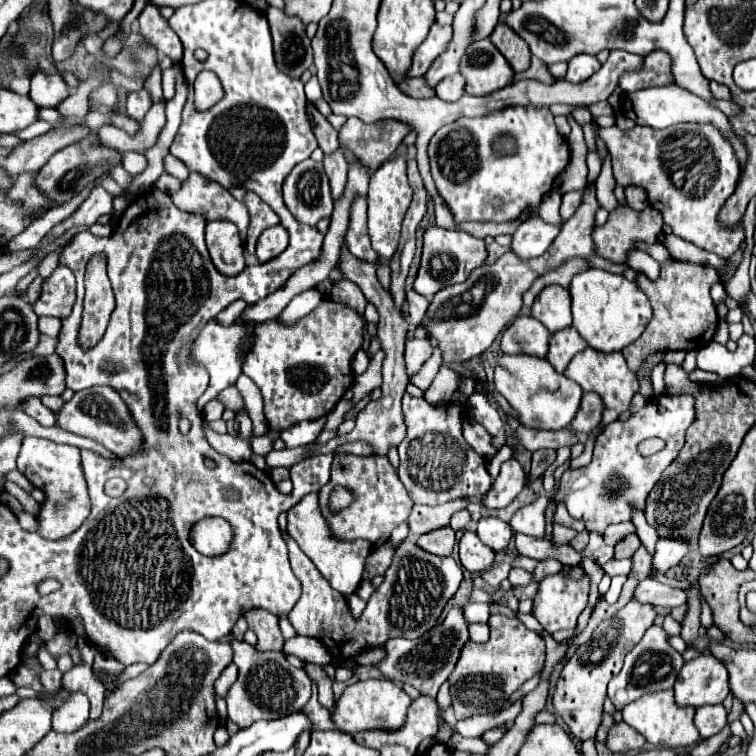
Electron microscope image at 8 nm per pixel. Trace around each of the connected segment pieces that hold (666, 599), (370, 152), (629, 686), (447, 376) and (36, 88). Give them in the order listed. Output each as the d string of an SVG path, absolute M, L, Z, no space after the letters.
M646 578L642 580L634 590L634 600L638 598L640 604L652 604L652 606L680 606L686 602L686 592L680 588L672 588L668 584L662 584L658 580Z
M348 118L340 128L340 142L352 150L362 164L366 164L370 170L376 170L394 154L408 132L410 126L402 126L402 122L394 120L364 124L358 118Z
M650 626L644 634L644 638L626 654L624 668L616 678L608 684L608 698L614 702L616 710L622 710L628 702L640 698L642 694L658 692L658 690L670 690L674 686L674 680L678 678L678 672L684 664L684 658L680 652L676 652L668 640L662 626Z
M442 366L430 388L424 392L424 398L429 404L449 404L456 388L458 388L458 374L452 368Z
M34 72L32 78L32 88L30 88L30 98L36 106L58 106L70 92L66 82L62 80L62 76L58 72L48 74L48 72Z

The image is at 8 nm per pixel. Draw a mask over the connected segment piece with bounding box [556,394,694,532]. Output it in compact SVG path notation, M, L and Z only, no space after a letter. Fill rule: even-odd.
M688 394L682 396L658 396L658 398L650 398L648 404L638 410L636 414L632 414L626 422L612 422L606 426L606 430L596 438L596 446L594 446L594 458L588 466L584 468L576 468L576 470L566 470L564 476L560 478L558 484L558 492L556 492L556 502L566 502L570 516L574 518L582 518L588 530L598 530L604 532L604 528L608 524L616 524L616 522L626 522L630 520L630 506L628 504L636 504L636 508L644 510L644 502L646 502L646 494L652 490L654 482L658 482L662 470L666 466L670 466L670 462L678 456L680 448L684 446L684 432L690 426L690 422L694 420L694 398ZM650 436L658 436L666 440L666 448L654 456L640 456L638 454L638 444L644 438Z

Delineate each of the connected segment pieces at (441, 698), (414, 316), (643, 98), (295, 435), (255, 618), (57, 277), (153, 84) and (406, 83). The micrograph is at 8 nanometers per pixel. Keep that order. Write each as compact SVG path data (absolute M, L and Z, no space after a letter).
M444 682L444 684L440 686L440 692L438 692L436 700L438 700L438 710L440 710L440 724L444 724L444 712L446 712L446 708L450 706L450 692L448 692L448 682Z
M408 290L406 292L406 302L408 302L408 320L410 320L410 324L418 326L420 320L424 318L424 314L426 314L428 300L414 290Z
M668 84L668 86L656 86L656 88L644 88L644 90L630 92L628 98L632 102L636 122L650 126L650 128L668 128L668 126L674 126L674 124L680 124L680 122L714 122L714 126L718 126L722 130L722 134L726 134L726 138L730 138L730 142L732 142L732 146L738 154L740 166L742 166L742 162L746 162L746 148L742 146L742 142L738 142L738 138L734 138L734 132L730 130L726 114L712 108L706 100L698 98L696 94L684 90L676 84Z
M320 418L320 420L314 420L314 422L298 422L298 424L294 424L294 428L284 430L280 434L280 438L284 440L286 448L296 448L296 446L310 444L322 432L324 422L326 422L326 418Z
M250 608L244 612L244 618L248 622L248 628L258 636L258 642L254 646L258 652L282 650L284 638L278 628L278 616L262 608Z
M60 264L48 280L44 280L40 300L34 304L38 316L68 318L76 302L76 280L68 266Z
M158 64L152 68L152 72L150 72L148 80L144 82L144 86L150 90L150 94L152 94L154 102L162 100L162 70L160 70L160 66L158 66Z
M404 78L398 82L398 88L414 98L430 98L434 96L434 90L426 86L426 82L422 82L422 78Z

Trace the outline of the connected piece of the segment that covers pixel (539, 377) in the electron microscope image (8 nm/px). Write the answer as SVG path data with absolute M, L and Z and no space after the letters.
M516 354L502 356L494 372L496 390L508 400L508 404L518 412L520 424L536 430L564 430L572 424L584 390L564 374L558 374L546 358Z

